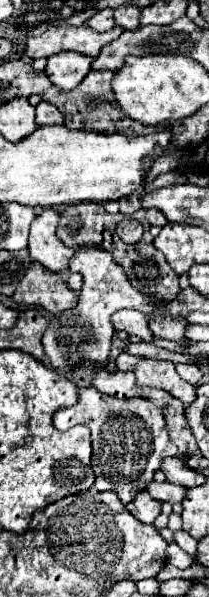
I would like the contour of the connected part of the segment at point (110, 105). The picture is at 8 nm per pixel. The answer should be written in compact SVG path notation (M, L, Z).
M91 70L77 88L63 92L59 90L59 86L51 86L43 94L43 100L57 106L65 118L65 126L73 130L93 130L97 134L123 134L127 138L139 138L161 132L163 126L141 126L141 122L133 122L131 118L125 118L125 114L121 114L121 106L117 106L117 100L113 100L111 80L111 70Z

